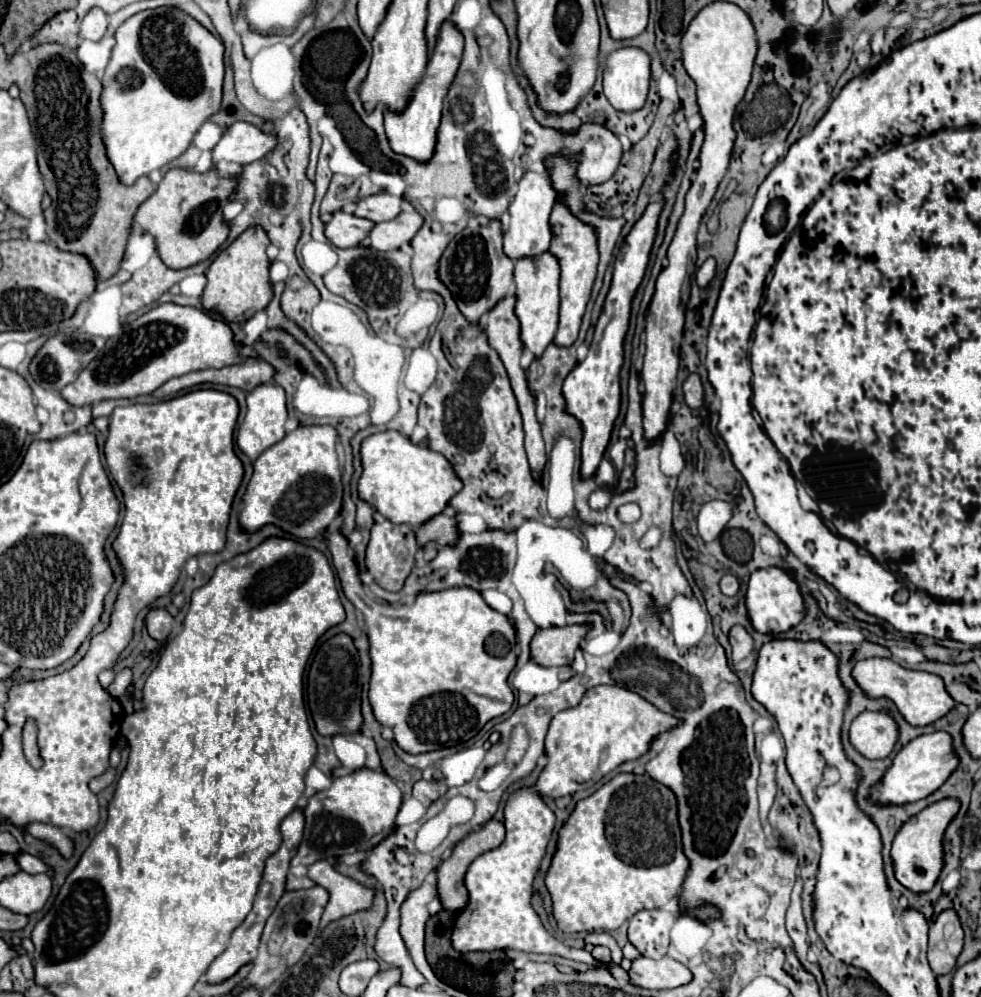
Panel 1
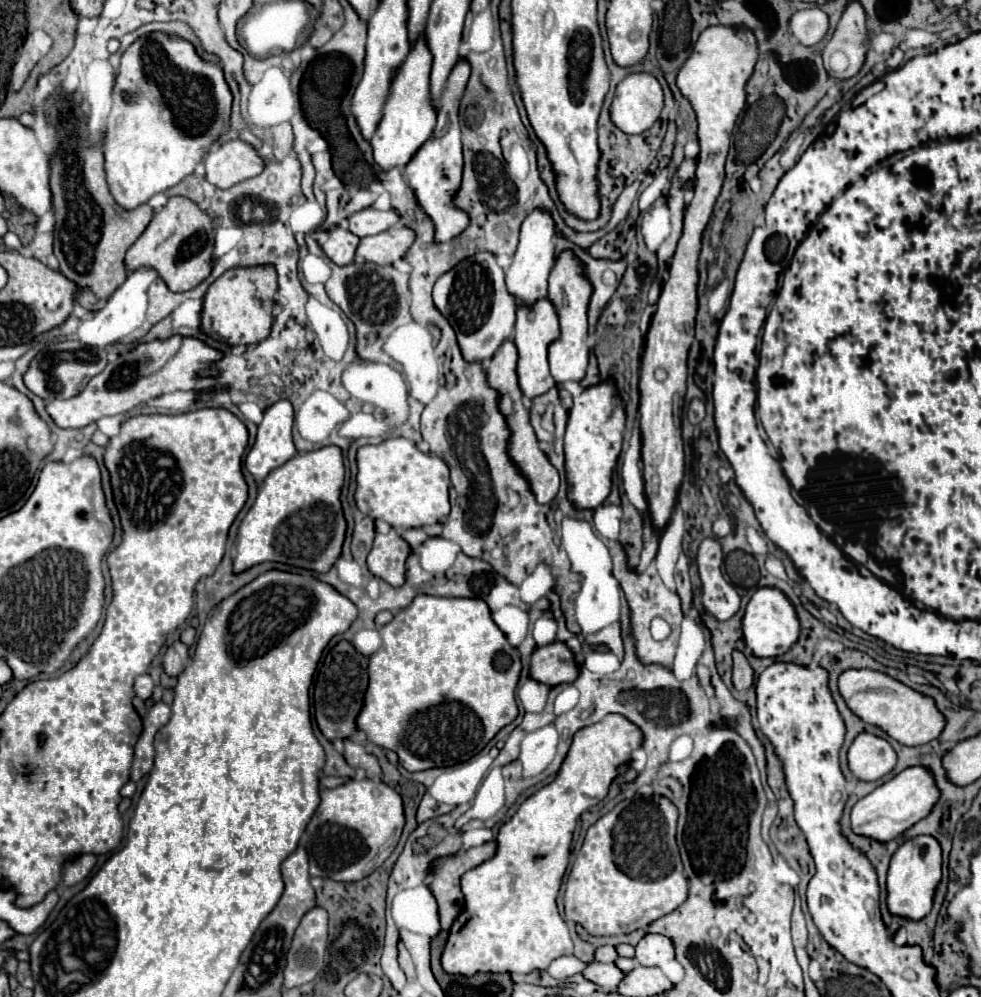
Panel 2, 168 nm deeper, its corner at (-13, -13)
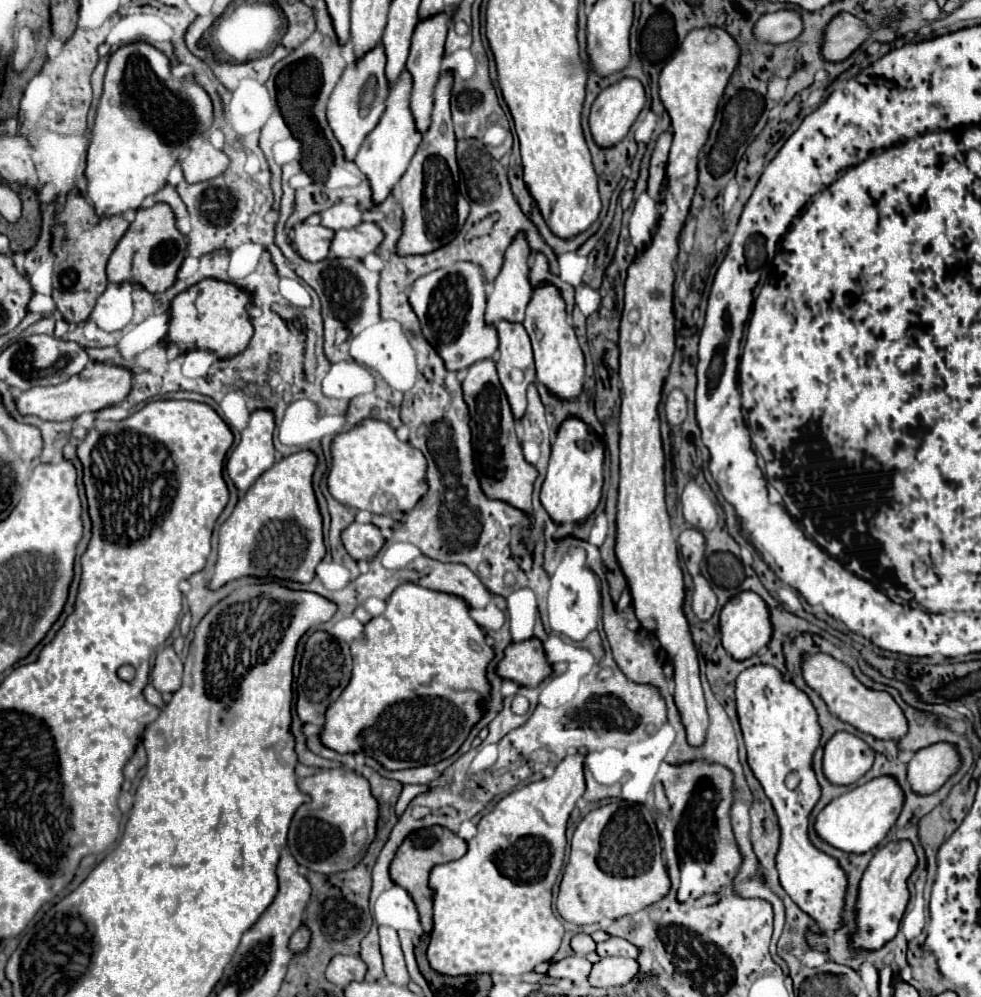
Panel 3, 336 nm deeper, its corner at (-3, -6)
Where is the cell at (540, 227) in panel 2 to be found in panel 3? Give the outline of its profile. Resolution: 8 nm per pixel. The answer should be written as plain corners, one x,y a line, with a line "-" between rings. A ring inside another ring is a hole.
517,235
515,241
509,245
507,253
505,253
505,263
503,269
499,273
499,277
495,279
493,291
487,297
487,311
485,311
485,323
487,325
495,325
497,321
509,321
509,323
521,323
523,315
525,315
525,307
531,299
531,283
527,281
527,273
529,273
529,247
523,235

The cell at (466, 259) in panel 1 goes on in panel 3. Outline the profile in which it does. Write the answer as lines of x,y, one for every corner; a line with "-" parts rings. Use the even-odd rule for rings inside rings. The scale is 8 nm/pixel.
459,261
419,277
409,291
409,305
419,317
423,337
433,345
447,371
461,371
489,359
499,347
497,329
485,325
485,281
479,265

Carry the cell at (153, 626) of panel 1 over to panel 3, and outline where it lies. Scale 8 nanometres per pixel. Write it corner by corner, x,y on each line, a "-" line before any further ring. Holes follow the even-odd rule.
165,647
153,665
151,671
151,685
161,693
175,693
181,687
183,677
183,663
173,651
173,647

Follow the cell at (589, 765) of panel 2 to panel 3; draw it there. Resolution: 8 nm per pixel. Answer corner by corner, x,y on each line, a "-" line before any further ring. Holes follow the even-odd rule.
583,755
565,757
555,773
547,779
529,783
505,795
477,825
477,835
467,841
467,853
443,865
435,865
429,873
429,887
433,889
433,931
427,949
429,965
449,977
499,973
523,975
535,965
553,959
563,939
563,925
551,909
551,889
563,867
567,847
567,822
579,797
585,791
-
513,875
519,875
513,881
-
523,875
537,875
523,883

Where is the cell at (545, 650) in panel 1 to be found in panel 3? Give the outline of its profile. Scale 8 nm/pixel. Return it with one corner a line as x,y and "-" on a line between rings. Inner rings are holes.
531,637
521,643
507,645
495,673
501,679
511,679
523,687
537,687
551,675
551,665
545,659
541,641

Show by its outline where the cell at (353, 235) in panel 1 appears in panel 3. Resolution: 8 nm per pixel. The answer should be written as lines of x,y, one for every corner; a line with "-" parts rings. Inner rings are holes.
315,214
308,217
301,225
295,225
291,243
305,261
313,263
313,261
323,261
327,257
331,239
333,239
333,231
323,227
319,214

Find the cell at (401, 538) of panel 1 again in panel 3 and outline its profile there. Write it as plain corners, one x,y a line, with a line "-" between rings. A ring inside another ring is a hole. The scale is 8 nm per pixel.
353,521
347,529
343,529
341,541
343,541
343,547
347,549
347,553
355,561
373,557
385,543
385,539
381,537
381,533
375,525
357,523
357,521

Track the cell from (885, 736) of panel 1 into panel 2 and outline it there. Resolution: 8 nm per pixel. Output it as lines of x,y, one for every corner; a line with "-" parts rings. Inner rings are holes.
863,732
855,738
849,752
849,768
859,780
879,780
889,774
897,764
897,754
893,746
875,734

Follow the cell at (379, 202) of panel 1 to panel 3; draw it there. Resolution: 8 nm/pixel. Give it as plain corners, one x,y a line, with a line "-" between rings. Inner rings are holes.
335,203
333,207
325,209
319,213
321,217
321,225
327,229
349,229
361,223
361,211
357,205
349,205
349,203

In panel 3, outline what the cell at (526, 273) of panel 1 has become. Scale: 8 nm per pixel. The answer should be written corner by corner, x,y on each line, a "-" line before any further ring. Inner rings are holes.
499,321
497,323
497,335
499,335
499,359
495,361
497,365
497,373
499,373
499,381
505,389
505,395
509,399
511,411
515,419
521,419
527,407
525,401
525,391
527,385
531,385
535,381
535,365
533,365
533,351
531,351
531,341
529,335
525,331
525,327
521,323
507,323
507,321

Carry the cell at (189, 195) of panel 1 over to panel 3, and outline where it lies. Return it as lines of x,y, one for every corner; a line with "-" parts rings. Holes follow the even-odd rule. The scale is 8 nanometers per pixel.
155,203
151,209
139,209
135,221
129,225
127,233
115,247
107,263
107,279
111,283
137,283
143,285
149,293
167,291
181,267
181,261
187,253
187,243
175,227
175,215
165,203

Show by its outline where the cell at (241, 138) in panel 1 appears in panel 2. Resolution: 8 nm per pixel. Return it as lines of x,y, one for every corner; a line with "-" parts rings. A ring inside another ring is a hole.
229,140
217,152
205,156
205,176
219,188
231,188
247,178
259,176
263,168
265,162
257,150
243,140

